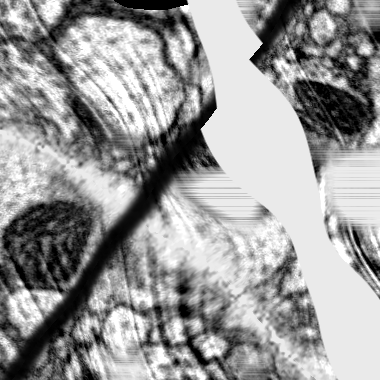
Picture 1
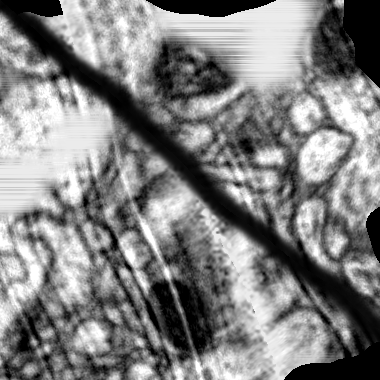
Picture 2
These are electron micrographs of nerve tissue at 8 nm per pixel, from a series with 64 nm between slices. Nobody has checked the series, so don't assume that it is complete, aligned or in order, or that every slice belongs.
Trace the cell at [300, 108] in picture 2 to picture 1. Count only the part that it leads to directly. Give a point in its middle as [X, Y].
[88, 327]

